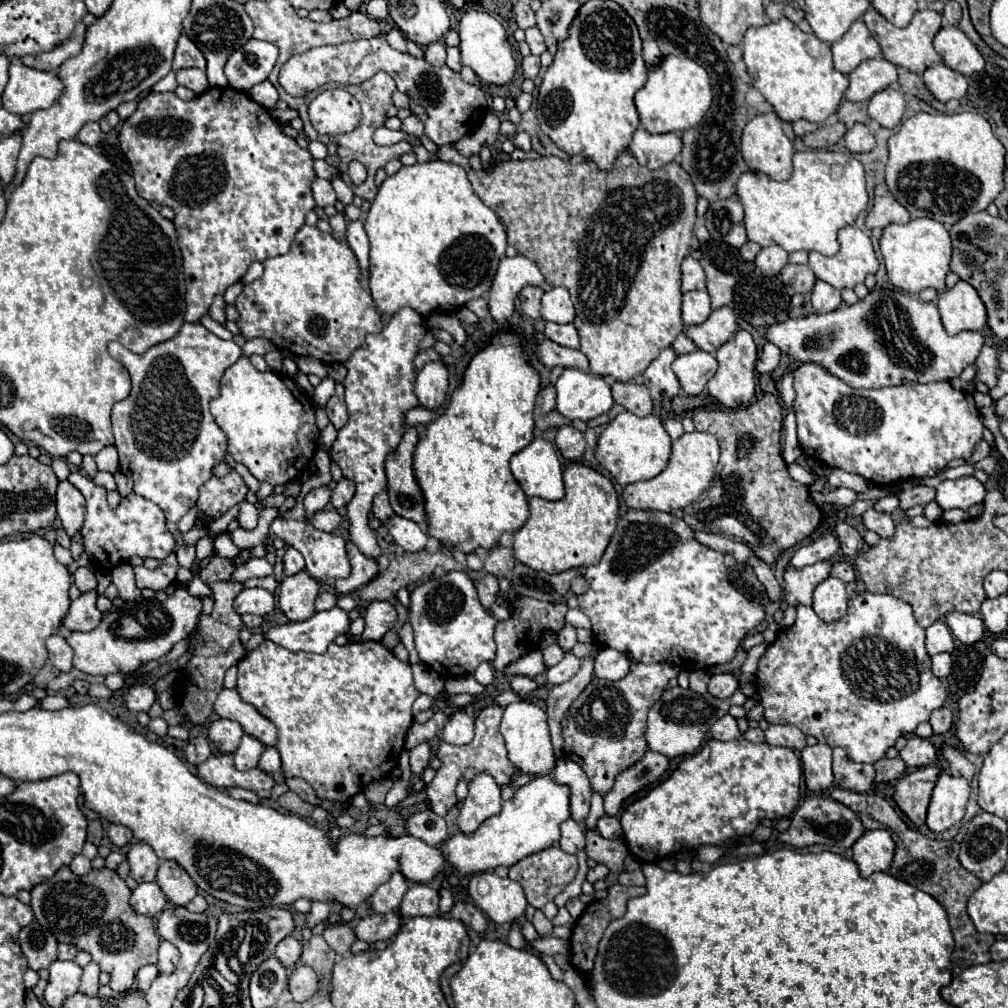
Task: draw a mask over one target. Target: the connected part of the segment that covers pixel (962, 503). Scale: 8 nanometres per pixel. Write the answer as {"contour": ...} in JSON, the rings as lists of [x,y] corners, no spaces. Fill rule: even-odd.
{"contour":[[[960,477],[954,481],[942,481],[936,487],[936,503],[942,509],[962,509],[968,511],[984,501],[986,489],[976,477]]]}

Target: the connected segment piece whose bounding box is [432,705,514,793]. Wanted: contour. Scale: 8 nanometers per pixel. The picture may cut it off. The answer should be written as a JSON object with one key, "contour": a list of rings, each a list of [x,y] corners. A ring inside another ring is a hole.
{"contour":[[[492,705],[480,711],[480,715],[476,717],[476,737],[472,739],[472,743],[468,745],[448,745],[448,743],[440,743],[436,757],[442,761],[442,767],[436,771],[436,777],[432,781],[432,787],[442,791],[442,793],[454,793],[456,781],[460,777],[464,777],[466,781],[470,781],[474,775],[478,775],[480,771],[490,771],[490,775],[498,781],[498,785],[508,785],[512,781],[514,769],[506,757],[506,747],[504,747],[504,739],[498,731],[500,727],[500,707]]]}

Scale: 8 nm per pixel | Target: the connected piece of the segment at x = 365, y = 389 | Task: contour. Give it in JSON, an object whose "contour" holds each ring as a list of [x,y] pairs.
{"contour":[[[400,309],[380,333],[366,337],[366,347],[356,349],[346,361],[348,375],[344,379],[344,389],[350,419],[338,431],[330,457],[342,469],[344,477],[356,483],[356,495],[348,503],[350,539],[368,557],[380,557],[374,531],[368,527],[368,513],[374,495],[386,489],[384,459],[402,439],[406,411],[418,407],[418,399],[414,395],[416,373],[412,369],[412,361],[424,335],[426,327],[422,315],[412,309]]]}

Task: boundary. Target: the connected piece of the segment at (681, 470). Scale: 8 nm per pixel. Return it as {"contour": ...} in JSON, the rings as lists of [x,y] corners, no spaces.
{"contour":[[[700,431],[684,433],[680,439],[672,441],[672,455],[668,467],[654,479],[626,485],[622,497],[630,509],[664,511],[664,513],[684,509],[688,503],[694,503],[700,497],[700,493],[710,485],[719,456],[720,447],[712,433],[700,433]]]}

